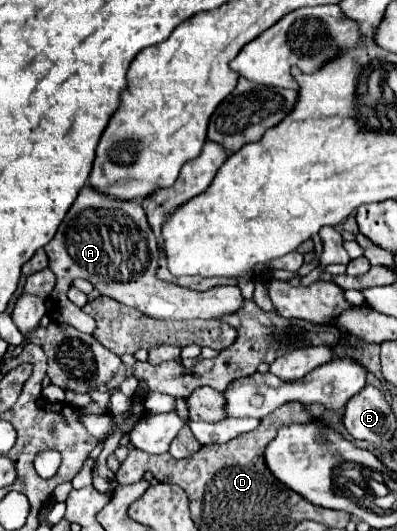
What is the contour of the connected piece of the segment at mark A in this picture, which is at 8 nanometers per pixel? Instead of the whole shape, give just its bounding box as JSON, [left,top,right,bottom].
[44,185,244,323]

